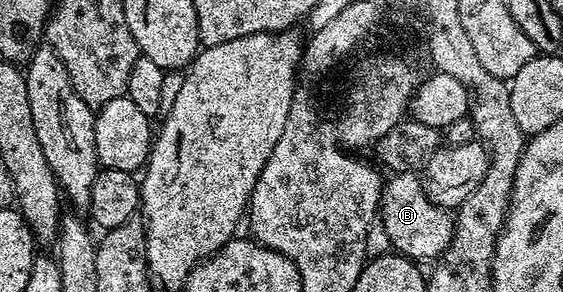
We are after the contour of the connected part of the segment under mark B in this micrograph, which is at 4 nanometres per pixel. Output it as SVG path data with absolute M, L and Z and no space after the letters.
M400 172L386 178L381 202L381 222L385 231L389 231L394 252L402 253L416 263L431 263L442 257L449 247L455 234L455 222L448 210L431 202L424 182L415 177L414 172Z

